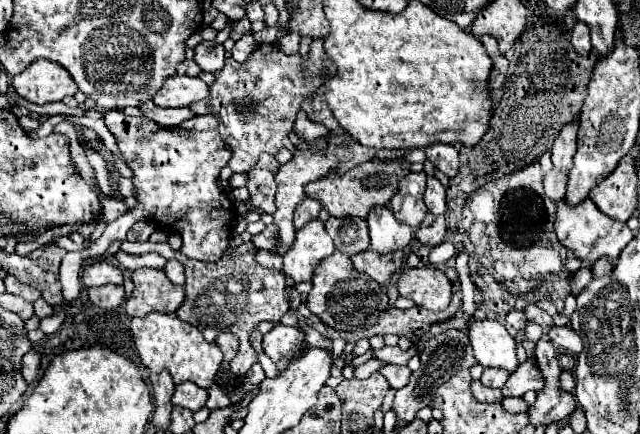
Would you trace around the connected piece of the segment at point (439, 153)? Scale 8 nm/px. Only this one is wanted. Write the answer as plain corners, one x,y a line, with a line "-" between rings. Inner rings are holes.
427,145
425,149
427,159
439,169
443,171
447,177
453,177
459,169
459,153
455,149
455,145

